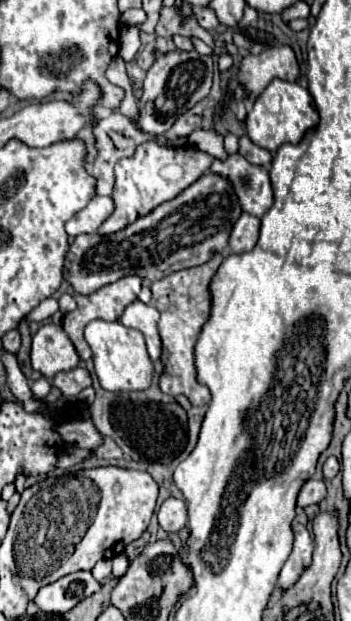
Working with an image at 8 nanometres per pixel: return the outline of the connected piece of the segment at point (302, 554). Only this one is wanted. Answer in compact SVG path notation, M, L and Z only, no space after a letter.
M294 524L294 550L288 556L288 560L280 572L280 578L278 578L278 584L282 588L290 588L300 578L300 574L310 566L312 548L314 548L314 542L312 542L306 526Z

